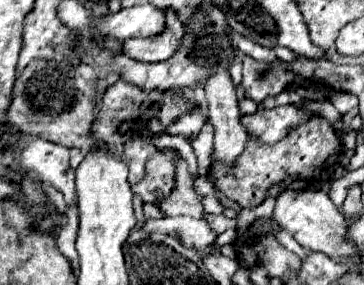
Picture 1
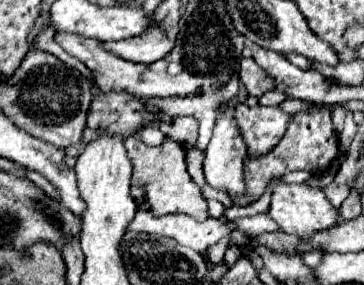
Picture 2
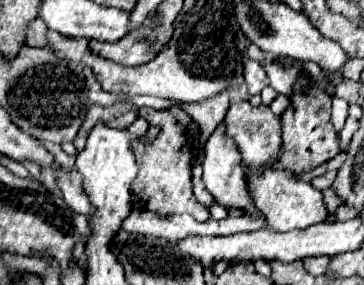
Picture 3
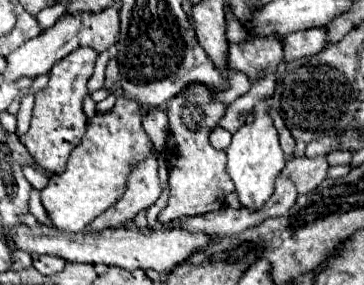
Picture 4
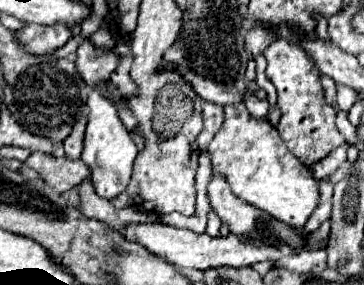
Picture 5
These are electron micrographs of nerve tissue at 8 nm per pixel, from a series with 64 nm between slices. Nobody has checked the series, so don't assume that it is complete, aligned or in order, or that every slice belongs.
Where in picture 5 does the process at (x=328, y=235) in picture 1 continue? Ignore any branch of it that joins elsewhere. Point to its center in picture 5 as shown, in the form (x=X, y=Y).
(x=249, y=153)

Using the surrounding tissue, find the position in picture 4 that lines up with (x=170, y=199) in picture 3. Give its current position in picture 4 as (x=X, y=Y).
(x=193, y=199)

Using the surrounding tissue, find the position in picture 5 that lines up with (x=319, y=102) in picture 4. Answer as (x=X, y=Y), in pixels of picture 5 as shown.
(x=44, y=102)

